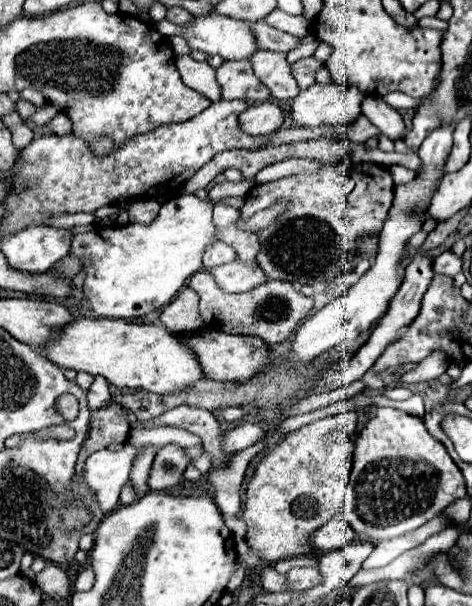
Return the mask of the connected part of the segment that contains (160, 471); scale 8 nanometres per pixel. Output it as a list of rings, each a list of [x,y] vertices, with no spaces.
[[[175,444],[163,446],[153,460],[149,480],[147,480],[149,488],[167,490],[167,488],[177,486],[183,480],[183,472],[189,462],[191,460],[181,446],[175,446]]]

